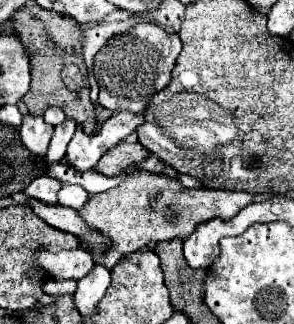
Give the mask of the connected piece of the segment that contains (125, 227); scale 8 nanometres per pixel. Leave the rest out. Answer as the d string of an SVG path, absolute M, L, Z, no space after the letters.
M137 167L125 173L121 185L89 197L87 205L83 205L83 209L79 209L77 213L87 221L87 225L91 225L91 229L103 233L111 241L111 249L107 249L107 253L91 253L95 265L111 269L119 259L143 247L155 247L155 243L173 239L187 241L187 237L191 237L199 223L211 219L227 221L249 203L253 203L251 193L187 189L175 177L169 177L165 173L151 173L147 169Z

